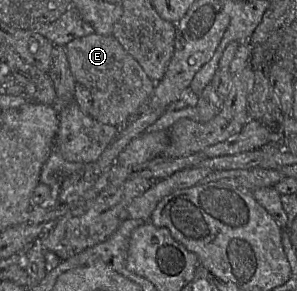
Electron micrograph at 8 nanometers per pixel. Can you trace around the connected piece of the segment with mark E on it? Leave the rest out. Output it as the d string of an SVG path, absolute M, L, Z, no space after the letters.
M92 33L76 38L64 47L76 83L84 85L91 93L90 116L94 120L121 127L143 110L144 103L153 92L155 82L113 35Z

